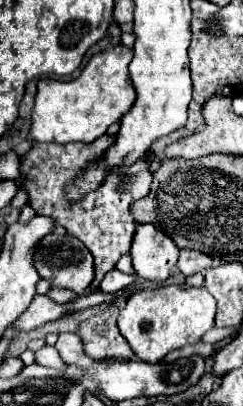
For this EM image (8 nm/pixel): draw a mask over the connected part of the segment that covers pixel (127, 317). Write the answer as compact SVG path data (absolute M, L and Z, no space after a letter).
M165 285L165 287L157 287L157 289L145 289L145 291L137 291L127 299L125 309L121 309L119 313L119 321L117 327L121 331L121 335L127 339L127 343L131 345L133 353L141 359L141 361L161 361L169 351L175 351L183 345L189 343L197 343L201 341L201 337L213 327L213 319L215 319L215 301L211 297L211 293L205 287L189 287L189 285Z

